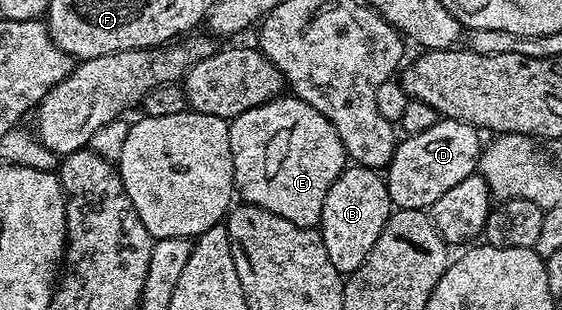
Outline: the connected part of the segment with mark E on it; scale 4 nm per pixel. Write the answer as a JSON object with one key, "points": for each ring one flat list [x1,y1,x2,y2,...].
{"points":[[282,96,273,98,261,106,251,108,247,112,240,114,237,118,232,119,229,122,229,135,231,136,231,160,233,161,233,189,236,197,242,203,258,206,267,212,275,212,275,216,283,216,283,220,291,220,291,224,299,224,300,226,308,226,310,228,316,227,321,220,323,200,327,200,327,192,331,188,331,184,335,184,335,180,342,174,347,165,347,155,343,144,339,140,339,132,335,132,335,128,327,120,327,116,315,112,315,108,311,108,311,104,301,101,296,96]]}

